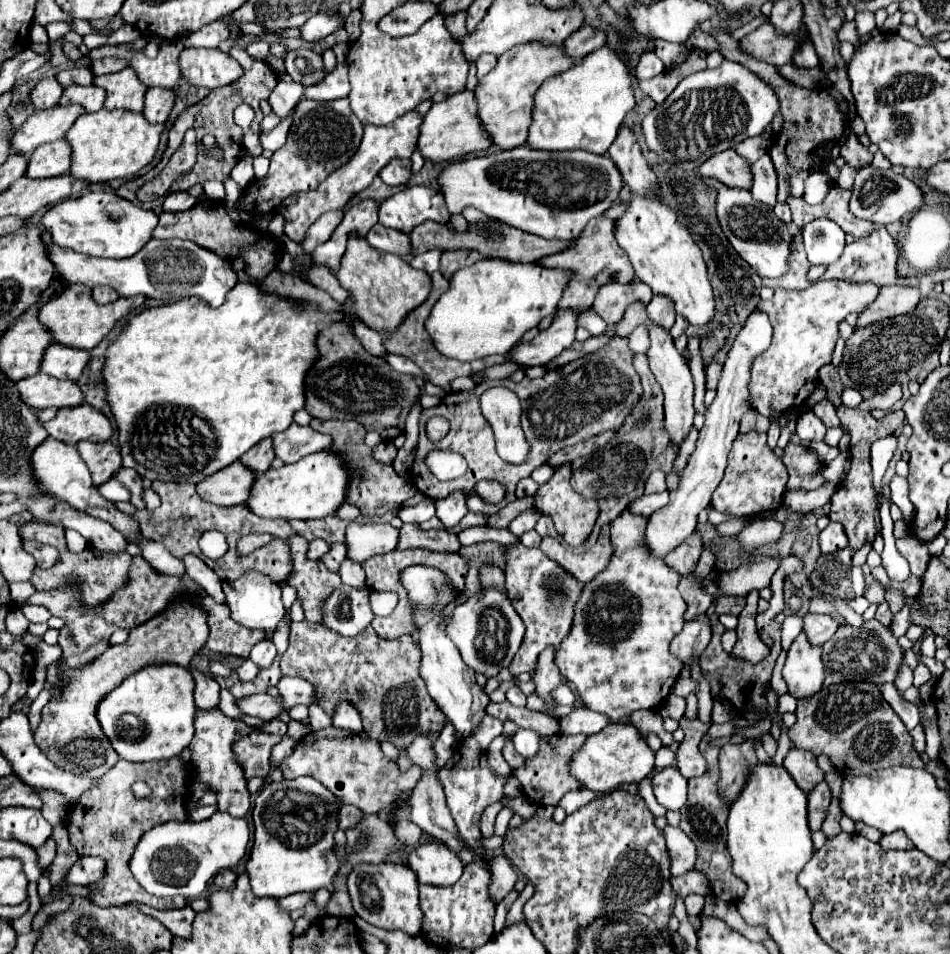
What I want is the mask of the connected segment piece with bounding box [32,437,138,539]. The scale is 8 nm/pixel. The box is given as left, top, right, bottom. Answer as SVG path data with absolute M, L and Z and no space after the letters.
M48 437L46 441L42 441L34 453L32 453L32 473L34 473L34 479L36 483L40 485L42 491L50 493L54 499L58 501L64 501L68 503L70 507L78 509L78 511L84 511L96 519L102 519L106 523L110 523L114 529L118 529L126 539L130 539L134 533L138 533L138 523L126 515L126 513L120 513L114 503L106 501L98 489L92 485L92 479L90 479L90 473L88 473L88 467L84 465L84 461L80 459L78 451L76 451L75 445L62 443L52 437Z

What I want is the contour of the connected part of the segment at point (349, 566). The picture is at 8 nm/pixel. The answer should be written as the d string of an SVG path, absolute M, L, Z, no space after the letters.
M344 559L342 569L340 569L340 577L342 577L342 583L352 585L356 589L364 589L366 587L366 575L364 575L362 565L352 563L350 559Z

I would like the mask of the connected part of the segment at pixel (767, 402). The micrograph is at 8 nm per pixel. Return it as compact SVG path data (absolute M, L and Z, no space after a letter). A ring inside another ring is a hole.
M816 281L812 287L804 291L786 291L776 289L774 297L770 301L760 301L756 309L764 311L770 317L770 323L774 327L772 345L762 353L756 355L750 369L750 387L752 393L752 409L762 413L764 417L772 417L776 413L784 413L788 409L800 407L818 387L818 369L824 363L832 361L834 343L838 339L838 323L848 313L862 313L878 295L880 287L872 283L846 283L846 281Z

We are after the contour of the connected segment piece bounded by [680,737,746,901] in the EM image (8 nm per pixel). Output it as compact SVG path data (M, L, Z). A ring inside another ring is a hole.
M712 737L702 739L700 753L706 757L708 769L702 777L688 781L688 801L680 809L680 813L682 813L680 829L694 841L696 851L698 851L696 869L708 877L714 895L724 899L724 901L738 901L746 893L746 883L732 873L732 859L730 859L730 853L726 849L728 805L718 797L718 751L726 743L728 743L726 737L724 739L712 739Z

